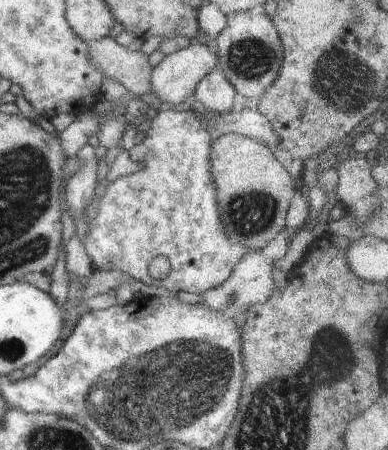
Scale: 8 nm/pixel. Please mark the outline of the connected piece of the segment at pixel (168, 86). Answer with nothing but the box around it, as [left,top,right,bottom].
[150,36,218,107]

